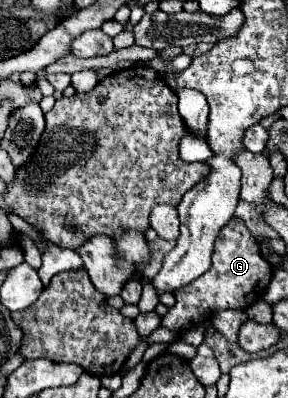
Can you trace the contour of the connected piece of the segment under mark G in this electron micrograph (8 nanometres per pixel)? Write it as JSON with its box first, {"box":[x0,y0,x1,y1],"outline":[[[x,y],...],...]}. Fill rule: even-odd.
{"box":[162,217,272,339],"outline":[[[232,217],[222,231],[218,233],[214,241],[214,253],[212,253],[212,265],[210,269],[200,275],[198,279],[190,281],[188,285],[174,291],[176,305],[168,309],[168,313],[162,317],[162,327],[174,331],[178,339],[190,331],[194,325],[204,325],[212,319],[214,313],[224,309],[246,309],[248,305],[256,303],[264,295],[264,287],[268,287],[272,279],[272,265],[260,255],[256,243],[250,239],[248,227],[238,219]]]}

